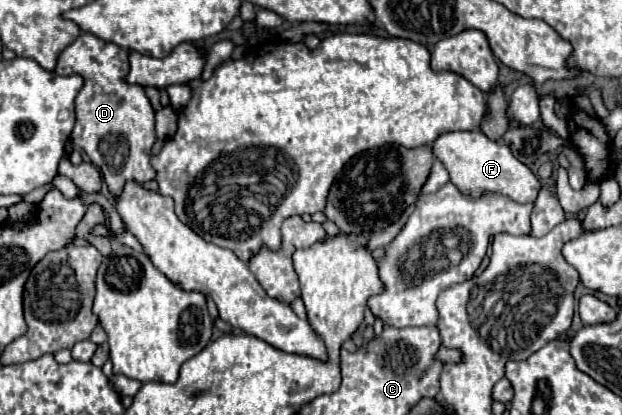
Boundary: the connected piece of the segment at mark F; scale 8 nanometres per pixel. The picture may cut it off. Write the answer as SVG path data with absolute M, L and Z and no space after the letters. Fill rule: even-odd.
M452 131L440 135L434 141L432 151L446 165L450 173L450 181L462 193L468 193L472 197L480 197L484 191L494 191L518 203L532 203L542 187L538 177L530 171L530 167L518 161L506 145L490 141L480 131Z

